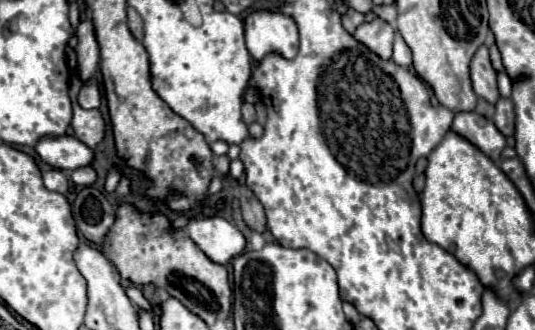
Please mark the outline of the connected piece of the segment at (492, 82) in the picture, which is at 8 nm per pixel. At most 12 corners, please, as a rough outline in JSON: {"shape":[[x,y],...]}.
{"shape":[[481,46],[471,60],[475,94],[499,100],[497,72]]}

